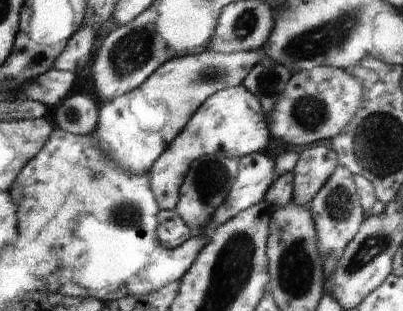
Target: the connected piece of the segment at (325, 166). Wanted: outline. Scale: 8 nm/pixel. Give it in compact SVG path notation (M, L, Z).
M329 144L309 146L299 154L299 162L292 170L294 174L297 203L309 205L321 187L329 180L338 165L338 155Z

